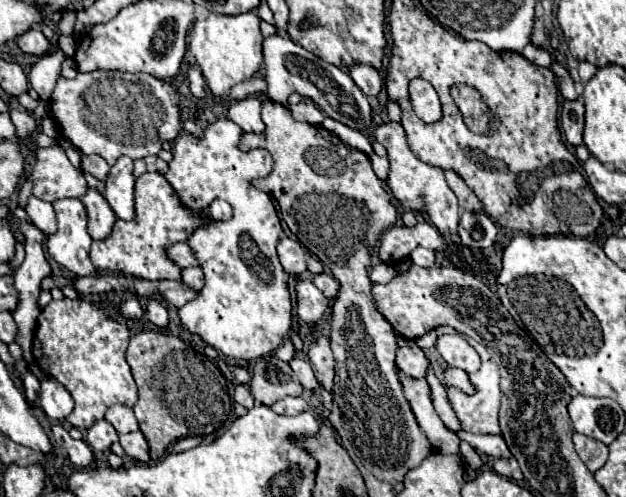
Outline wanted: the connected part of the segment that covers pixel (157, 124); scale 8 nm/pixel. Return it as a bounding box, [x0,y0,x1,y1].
[50,71,182,165]

